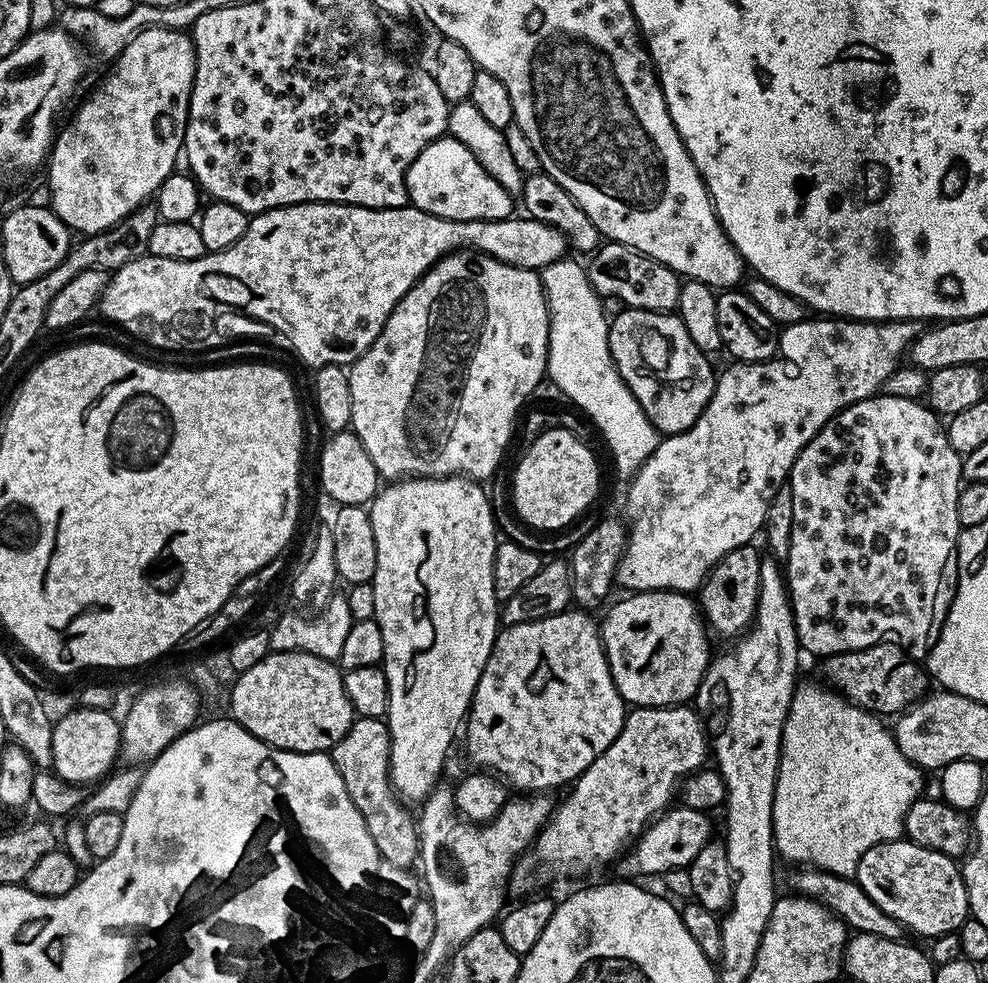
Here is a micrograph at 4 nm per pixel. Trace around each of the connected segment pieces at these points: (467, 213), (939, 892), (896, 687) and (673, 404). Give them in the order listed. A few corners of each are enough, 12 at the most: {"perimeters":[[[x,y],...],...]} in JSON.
{"perimeters":[[[430,142],[406,174],[411,207],[507,220],[507,192],[463,142]],[[907,838],[866,850],[856,883],[909,933],[969,919],[961,865]],[[891,640],[823,657],[852,704],[895,717],[930,691],[925,665]],[[628,306],[612,360],[657,433],[685,432],[716,388],[679,315]]]}

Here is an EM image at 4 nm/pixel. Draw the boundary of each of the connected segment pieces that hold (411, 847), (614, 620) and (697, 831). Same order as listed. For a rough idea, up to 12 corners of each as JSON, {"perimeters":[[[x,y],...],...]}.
{"perimeters":[[[356,716],[330,755],[381,861],[420,833],[392,789],[387,723]],[[625,595],[600,638],[625,705],[684,706],[708,672],[691,595]],[[669,807],[619,861],[621,877],[688,865],[713,839],[709,813]]]}

